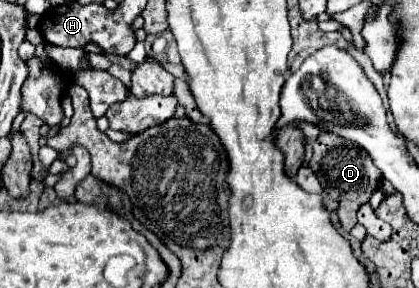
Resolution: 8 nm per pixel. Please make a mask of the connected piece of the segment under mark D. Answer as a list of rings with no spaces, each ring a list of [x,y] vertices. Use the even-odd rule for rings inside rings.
[[[320,133],[314,141],[314,155],[310,159],[310,169],[316,173],[316,177],[320,179],[324,191],[340,201],[340,209],[338,209],[338,217],[340,223],[346,231],[350,231],[356,225],[356,213],[358,209],[370,201],[372,193],[380,187],[380,177],[382,173],[376,169],[376,165],[372,163],[370,155],[366,151],[362,151],[360,145],[334,135],[334,133]]]

